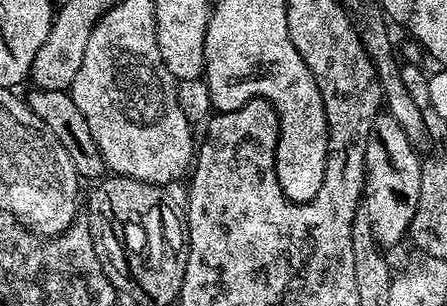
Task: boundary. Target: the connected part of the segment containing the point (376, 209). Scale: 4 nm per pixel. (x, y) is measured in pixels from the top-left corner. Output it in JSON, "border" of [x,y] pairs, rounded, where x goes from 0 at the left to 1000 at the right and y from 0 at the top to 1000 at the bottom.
{"border":[[[866,373],[846,376],[834,402],[834,441],[819,477],[817,621],[812,693],[828,719],[837,778],[855,814],[908,781],[937,654],[937,588],[944,513],[935,487],[902,438],[893,399]]]}

